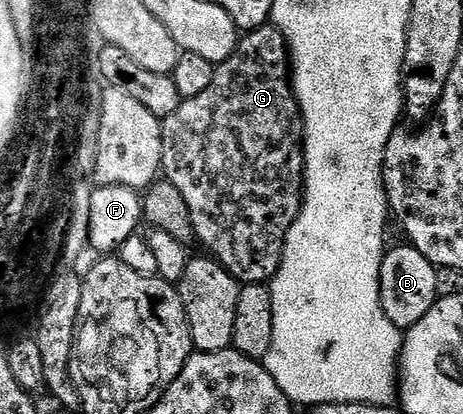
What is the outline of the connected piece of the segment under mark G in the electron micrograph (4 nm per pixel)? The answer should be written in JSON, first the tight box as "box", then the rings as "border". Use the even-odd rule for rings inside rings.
{"box":[161,24,304,284],"border":[[[267,24],[255,30],[243,33],[238,39],[236,48],[228,60],[217,63],[214,67],[212,84],[200,92],[200,96],[192,96],[178,105],[162,122],[162,168],[161,173],[166,181],[180,190],[181,196],[191,214],[192,228],[195,239],[206,245],[205,253],[214,261],[219,262],[224,269],[242,284],[266,284],[273,279],[274,274],[282,263],[282,253],[288,232],[302,211],[304,197],[304,127],[302,111],[298,109],[298,100],[292,89],[292,63],[290,47],[281,30],[273,24]]]}

